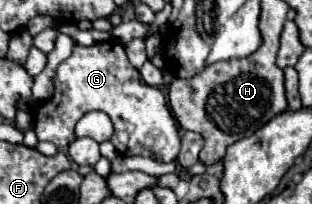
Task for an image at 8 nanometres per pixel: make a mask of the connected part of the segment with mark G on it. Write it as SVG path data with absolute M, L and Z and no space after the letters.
M118 40L94 46L74 44L70 58L56 68L52 98L36 114L34 130L38 140L48 140L58 148L68 146L74 140L76 122L92 110L106 112L114 122L112 144L122 156L152 156L162 162L176 160L182 140L166 96L142 82L140 72L128 62L124 46Z

